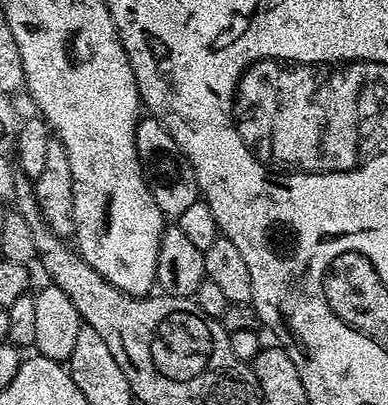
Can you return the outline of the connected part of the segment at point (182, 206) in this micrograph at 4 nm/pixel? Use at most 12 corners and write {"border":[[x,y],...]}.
{"border":[[160,119],[134,135],[138,163],[163,216],[200,200],[196,172]]}

